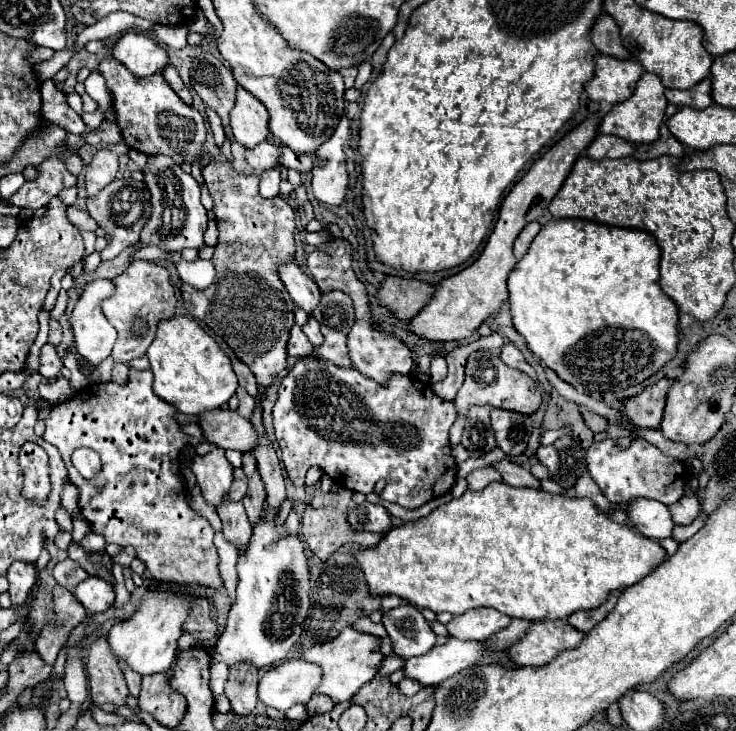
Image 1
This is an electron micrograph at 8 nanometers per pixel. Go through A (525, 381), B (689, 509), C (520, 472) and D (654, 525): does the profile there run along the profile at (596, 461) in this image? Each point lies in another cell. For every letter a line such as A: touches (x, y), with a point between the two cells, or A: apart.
A: apart
B: touches (676, 501)
C: apart
D: touches (649, 498)

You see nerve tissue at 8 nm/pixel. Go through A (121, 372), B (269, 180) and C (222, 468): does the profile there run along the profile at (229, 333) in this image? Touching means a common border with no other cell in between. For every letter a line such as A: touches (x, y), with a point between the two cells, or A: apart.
A: apart
B: touches (259, 190)
C: apart

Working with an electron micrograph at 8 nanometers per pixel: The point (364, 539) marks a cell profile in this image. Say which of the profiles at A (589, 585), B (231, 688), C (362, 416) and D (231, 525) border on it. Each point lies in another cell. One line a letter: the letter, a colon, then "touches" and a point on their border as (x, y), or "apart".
A: touches (374, 545)
B: apart
C: touches (347, 488)
D: apart

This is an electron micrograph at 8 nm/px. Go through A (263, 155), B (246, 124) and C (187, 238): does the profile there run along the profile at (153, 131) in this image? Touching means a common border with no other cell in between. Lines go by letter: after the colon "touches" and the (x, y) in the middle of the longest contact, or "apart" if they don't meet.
A: apart
B: apart
C: touches (167, 157)

